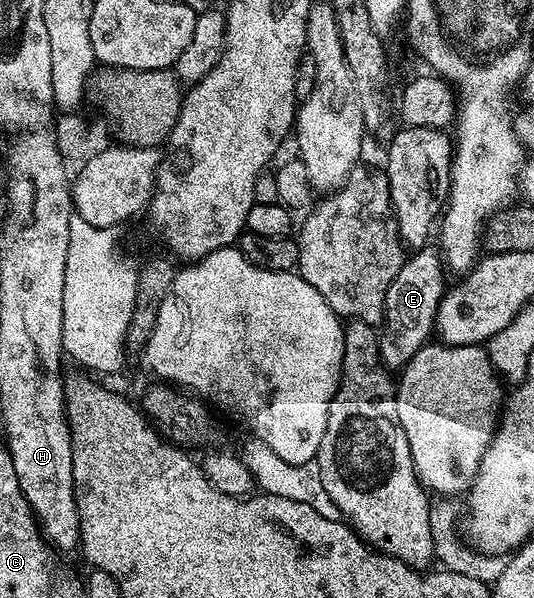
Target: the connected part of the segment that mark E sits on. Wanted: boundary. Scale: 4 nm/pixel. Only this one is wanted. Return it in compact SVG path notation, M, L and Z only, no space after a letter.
M437 248L415 249L403 260L392 287L388 287L386 296L386 316L380 326L378 350L383 365L391 371L405 367L416 355L416 351L431 340L435 332L434 320L442 302L442 296L448 288L448 270L444 257Z

